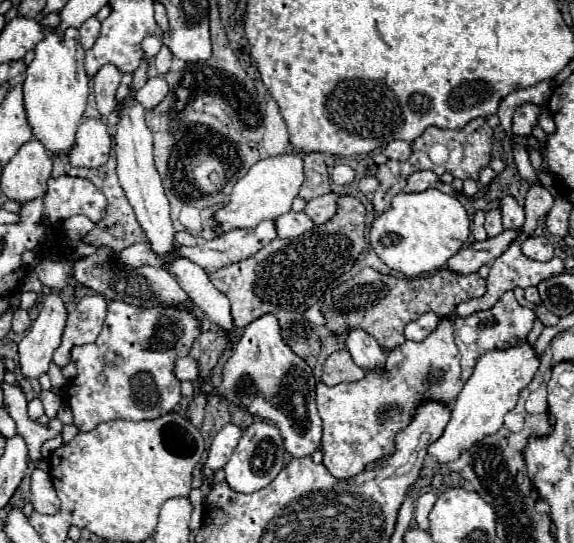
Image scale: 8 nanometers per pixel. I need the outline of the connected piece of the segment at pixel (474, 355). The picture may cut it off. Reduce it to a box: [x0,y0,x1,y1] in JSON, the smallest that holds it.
[455,291,537,381]

